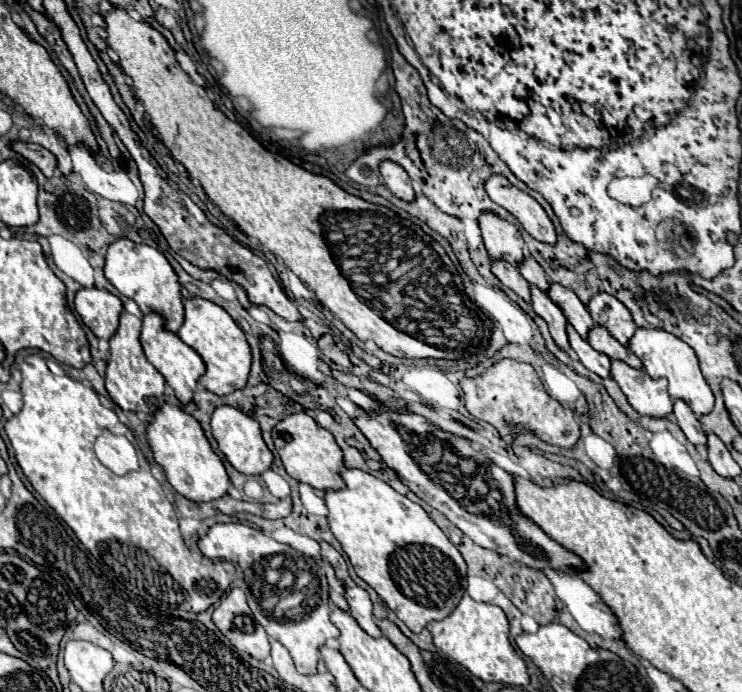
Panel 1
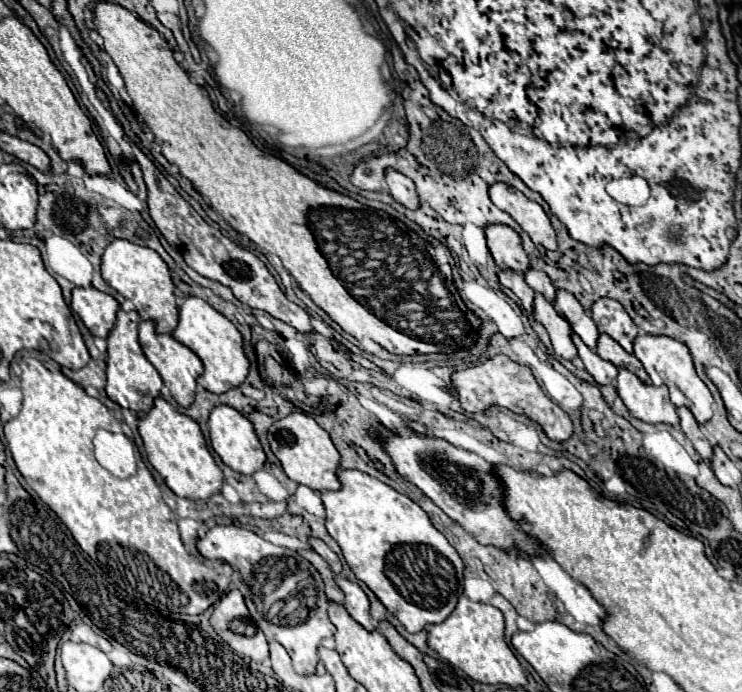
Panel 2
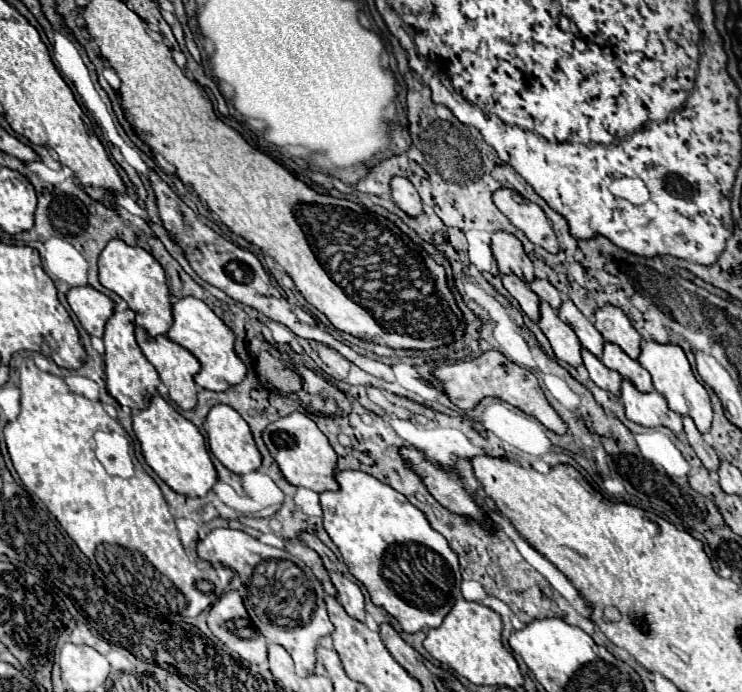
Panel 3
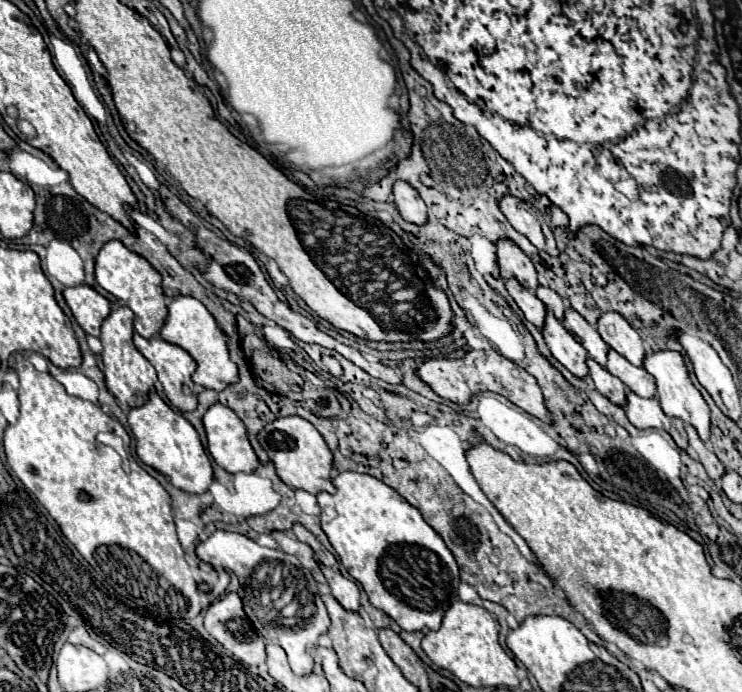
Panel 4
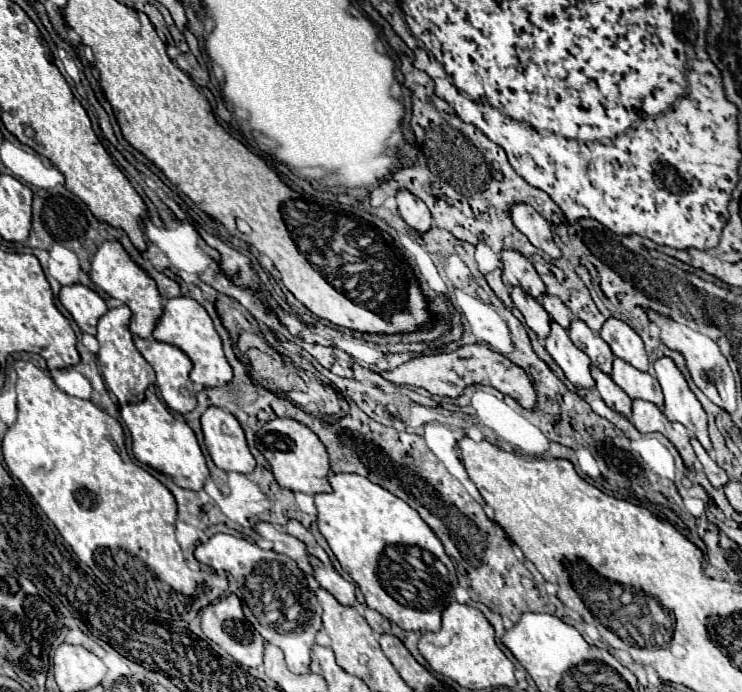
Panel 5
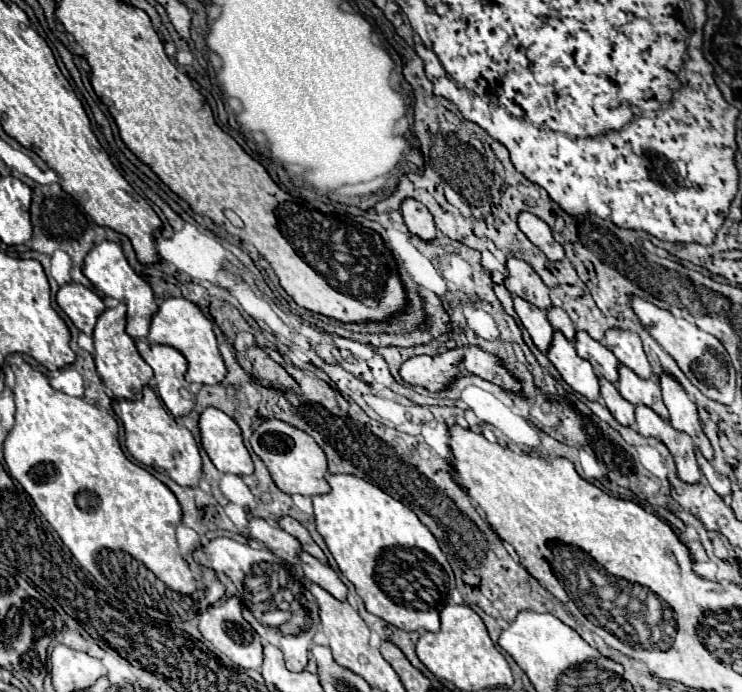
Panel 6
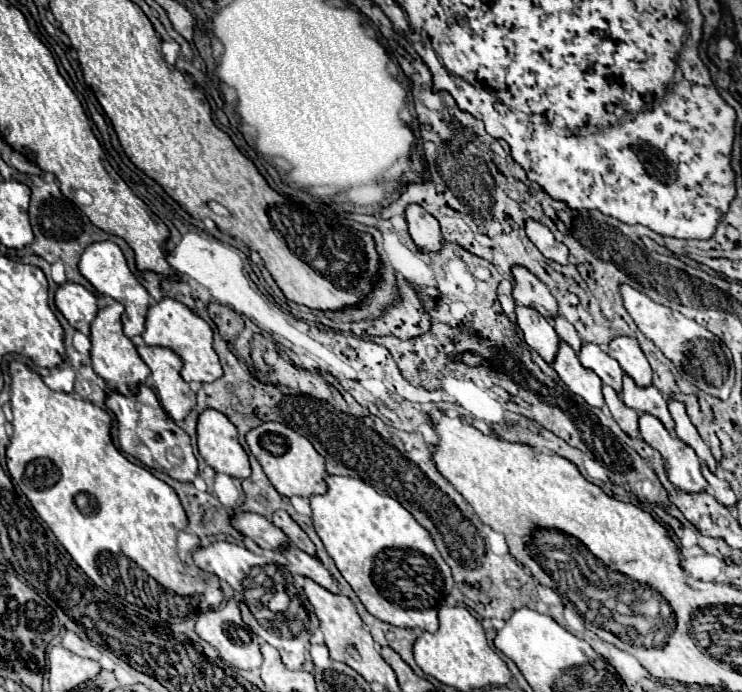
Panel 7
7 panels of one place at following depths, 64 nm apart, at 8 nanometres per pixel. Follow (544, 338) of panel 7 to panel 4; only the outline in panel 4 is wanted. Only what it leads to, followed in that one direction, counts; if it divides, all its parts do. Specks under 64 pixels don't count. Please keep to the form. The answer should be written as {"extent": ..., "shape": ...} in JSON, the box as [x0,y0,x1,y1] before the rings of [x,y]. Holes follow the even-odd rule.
{"extent":[504,280,546,328],"shape":[[[504,280],[504,286],[506,286],[508,294],[516,300],[520,310],[524,312],[526,320],[532,322],[536,328],[542,328],[544,316],[546,316],[546,306],[536,298],[536,294],[530,292],[528,288],[522,288],[522,284],[518,284],[518,280]]]}

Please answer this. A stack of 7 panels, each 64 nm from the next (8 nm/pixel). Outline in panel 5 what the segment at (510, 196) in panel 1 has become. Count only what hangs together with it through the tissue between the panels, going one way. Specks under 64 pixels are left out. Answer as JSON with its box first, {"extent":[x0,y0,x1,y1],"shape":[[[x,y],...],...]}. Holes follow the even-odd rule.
{"extent":[510,204,560,258],"shape":[[[514,204],[510,208],[510,218],[514,226],[540,250],[544,250],[550,258],[560,258],[560,250],[552,240],[552,230],[546,218],[536,212],[530,204]]]}

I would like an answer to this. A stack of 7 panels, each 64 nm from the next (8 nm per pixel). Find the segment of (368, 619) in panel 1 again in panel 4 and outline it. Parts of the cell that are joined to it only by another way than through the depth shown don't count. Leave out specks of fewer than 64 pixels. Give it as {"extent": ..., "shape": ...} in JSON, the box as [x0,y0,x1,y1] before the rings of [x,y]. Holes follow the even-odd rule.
{"extent":[320,564,360,612],"shape":[[[320,564],[322,574],[328,580],[328,586],[332,590],[332,596],[348,610],[348,612],[360,612],[360,590],[356,586],[356,582],[344,578],[338,570],[326,568]]]}

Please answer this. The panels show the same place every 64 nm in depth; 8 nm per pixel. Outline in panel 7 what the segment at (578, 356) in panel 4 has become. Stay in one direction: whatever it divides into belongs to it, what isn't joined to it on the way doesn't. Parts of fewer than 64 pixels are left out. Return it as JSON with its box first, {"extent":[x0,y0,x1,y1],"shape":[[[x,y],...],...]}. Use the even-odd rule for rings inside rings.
{"extent":[552,340,604,408],"shape":[[[560,340],[558,360],[554,360],[552,366],[558,372],[560,380],[574,394],[582,396],[590,406],[598,406],[598,408],[604,406],[604,398],[602,398],[602,392],[600,392],[602,380],[598,380],[598,376],[594,376],[594,372],[590,372],[590,368],[582,366],[576,352],[564,340]]]}

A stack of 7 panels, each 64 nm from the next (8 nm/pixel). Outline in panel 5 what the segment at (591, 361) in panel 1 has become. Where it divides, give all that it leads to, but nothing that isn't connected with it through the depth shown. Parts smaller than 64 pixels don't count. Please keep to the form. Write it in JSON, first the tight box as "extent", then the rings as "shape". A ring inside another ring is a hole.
{"extent":[592,366,632,416],"shape":[[[592,366],[592,376],[594,376],[596,390],[600,392],[602,400],[612,410],[616,410],[616,412],[620,412],[624,416],[630,416],[630,412],[632,412],[630,396],[626,396],[626,392],[622,392],[622,388],[618,388],[618,384],[614,384],[614,380],[608,374],[604,374],[600,368]]]}

